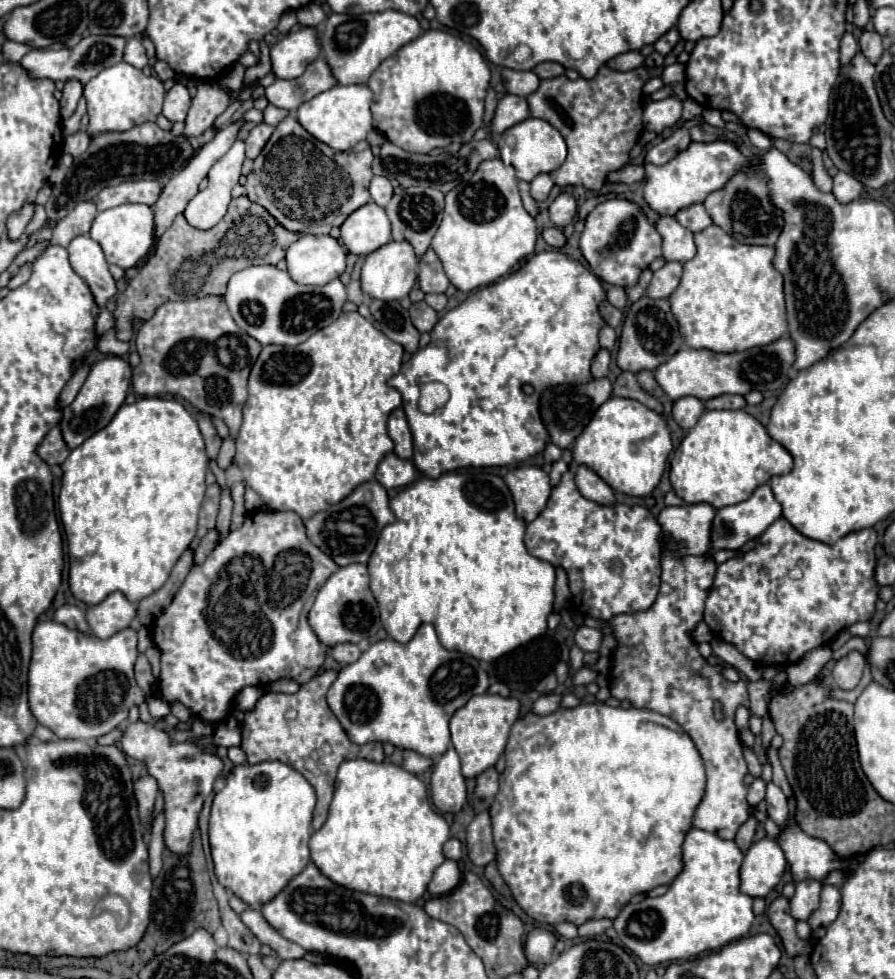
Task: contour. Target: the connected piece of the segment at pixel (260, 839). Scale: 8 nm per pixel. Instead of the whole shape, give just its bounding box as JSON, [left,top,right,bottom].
[210,761,316,909]

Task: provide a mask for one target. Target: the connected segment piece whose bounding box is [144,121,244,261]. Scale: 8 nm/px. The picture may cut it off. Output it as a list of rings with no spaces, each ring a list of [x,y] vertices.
[[[236,121],[236,123],[232,123],[230,127],[226,127],[226,129],[222,129],[222,131],[218,131],[216,135],[214,135],[214,139],[210,141],[210,143],[206,143],[202,149],[200,149],[200,153],[180,171],[180,173],[176,173],[172,179],[168,179],[168,183],[162,187],[162,195],[158,197],[158,203],[154,203],[154,207],[152,207],[152,213],[154,213],[154,245],[152,245],[152,249],[150,249],[150,253],[146,255],[146,259],[144,261],[148,261],[148,257],[156,251],[156,247],[158,247],[158,239],[164,235],[164,231],[170,227],[170,223],[176,219],[176,215],[180,215],[182,211],[184,211],[184,207],[186,207],[186,203],[198,193],[198,185],[200,185],[200,181],[208,175],[208,171],[210,171],[210,167],[232,147],[232,143],[236,141],[236,135],[238,135],[238,131],[240,131],[240,127],[242,127],[242,123],[244,121]]]

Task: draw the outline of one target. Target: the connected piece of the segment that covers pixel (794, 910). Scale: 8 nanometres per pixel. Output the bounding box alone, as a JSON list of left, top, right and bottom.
[790,879,822,919]

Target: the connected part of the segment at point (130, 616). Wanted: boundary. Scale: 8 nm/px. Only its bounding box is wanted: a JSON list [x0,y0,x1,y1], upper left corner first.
[86,593,136,639]

